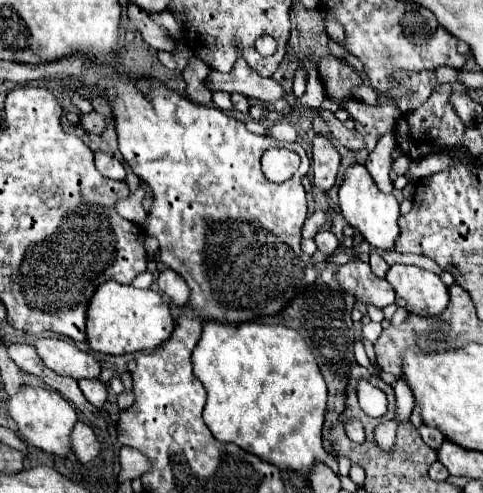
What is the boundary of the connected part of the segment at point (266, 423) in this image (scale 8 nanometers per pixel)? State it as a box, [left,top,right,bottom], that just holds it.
[193,323,340,476]

